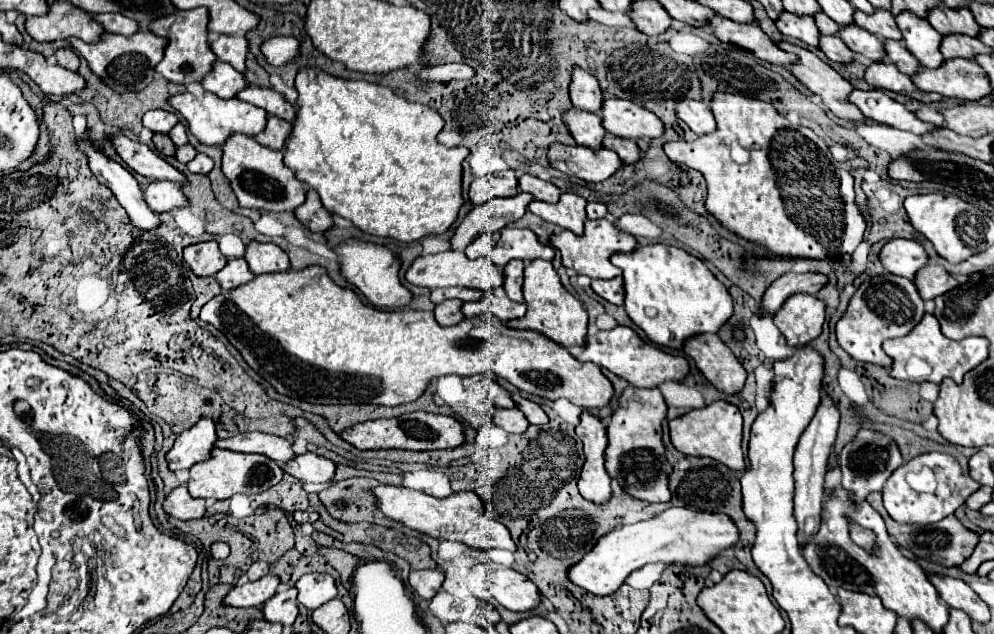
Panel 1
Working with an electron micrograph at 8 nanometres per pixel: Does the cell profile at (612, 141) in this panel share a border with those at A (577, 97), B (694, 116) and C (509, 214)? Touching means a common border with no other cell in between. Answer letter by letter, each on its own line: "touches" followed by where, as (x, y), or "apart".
A: apart
B: apart
C: apart

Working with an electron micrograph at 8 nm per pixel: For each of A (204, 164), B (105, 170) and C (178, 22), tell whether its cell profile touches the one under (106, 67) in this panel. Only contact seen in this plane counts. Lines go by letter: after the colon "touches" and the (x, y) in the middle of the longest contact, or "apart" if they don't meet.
A: apart
B: apart
C: touches (163, 49)

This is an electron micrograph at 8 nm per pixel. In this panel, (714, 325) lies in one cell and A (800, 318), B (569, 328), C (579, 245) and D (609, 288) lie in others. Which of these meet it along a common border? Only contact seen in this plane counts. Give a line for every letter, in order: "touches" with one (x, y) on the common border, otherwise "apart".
A: apart
B: apart
C: touches (618, 266)
D: touches (623, 288)

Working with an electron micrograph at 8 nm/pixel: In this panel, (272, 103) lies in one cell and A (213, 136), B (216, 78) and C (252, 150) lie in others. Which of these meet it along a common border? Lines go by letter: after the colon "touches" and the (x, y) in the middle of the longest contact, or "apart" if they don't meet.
A: touches (252, 104)
B: touches (241, 89)
C: apart

